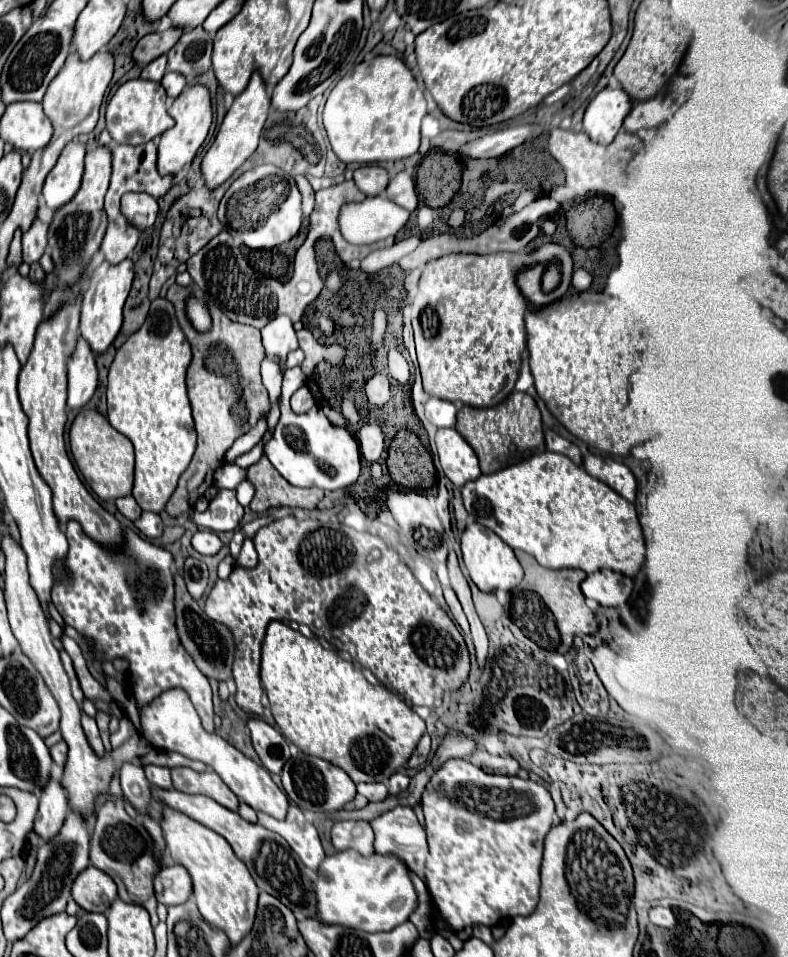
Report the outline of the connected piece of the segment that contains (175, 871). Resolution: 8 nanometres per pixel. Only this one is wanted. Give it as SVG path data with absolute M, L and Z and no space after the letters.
M175 863L171 867L163 867L155 881L155 897L163 905L181 905L193 895L193 881L189 879L189 871Z

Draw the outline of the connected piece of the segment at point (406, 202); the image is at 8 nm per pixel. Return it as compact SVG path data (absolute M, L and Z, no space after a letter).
M407 171L397 173L397 175L389 181L389 187L387 187L385 193L387 193L387 197L389 197L391 201L395 201L397 205L405 207L407 211L417 209L415 183L413 183L413 177L411 177Z

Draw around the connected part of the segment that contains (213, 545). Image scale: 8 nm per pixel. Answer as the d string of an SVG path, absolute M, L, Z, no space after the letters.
M197 531L193 535L191 543L193 543L193 549L197 553L201 553L201 555L215 555L221 549L221 545L223 545L219 541L219 537L215 533L211 533L211 531Z

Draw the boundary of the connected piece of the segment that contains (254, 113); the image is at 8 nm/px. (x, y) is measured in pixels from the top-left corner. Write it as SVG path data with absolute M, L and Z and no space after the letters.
M253 73L247 89L235 97L231 109L227 111L219 127L215 143L209 147L209 151L205 153L201 161L201 175L205 179L207 189L217 189L219 185L223 185L237 171L237 167L241 167L253 155L253 151L259 145L259 137L261 137L261 131L267 119L267 111L269 111L269 97L267 97L265 83L259 77L259 73Z

